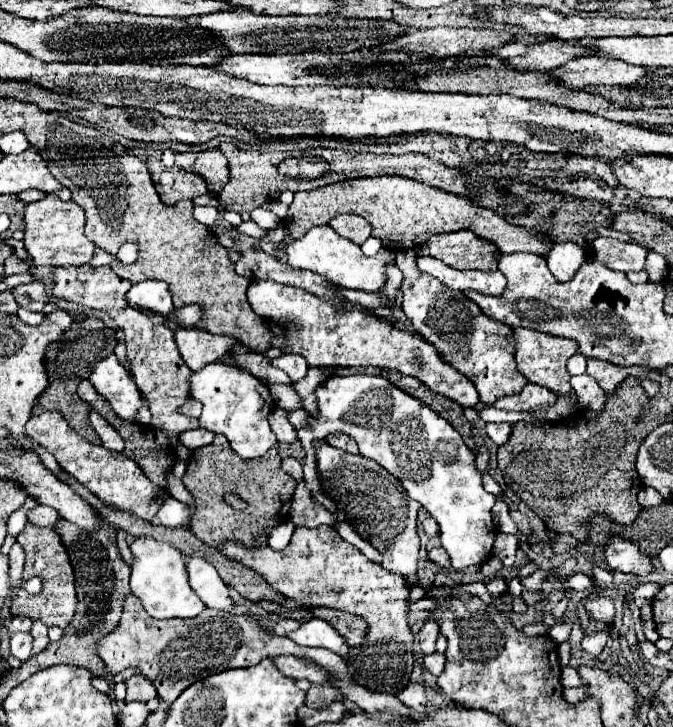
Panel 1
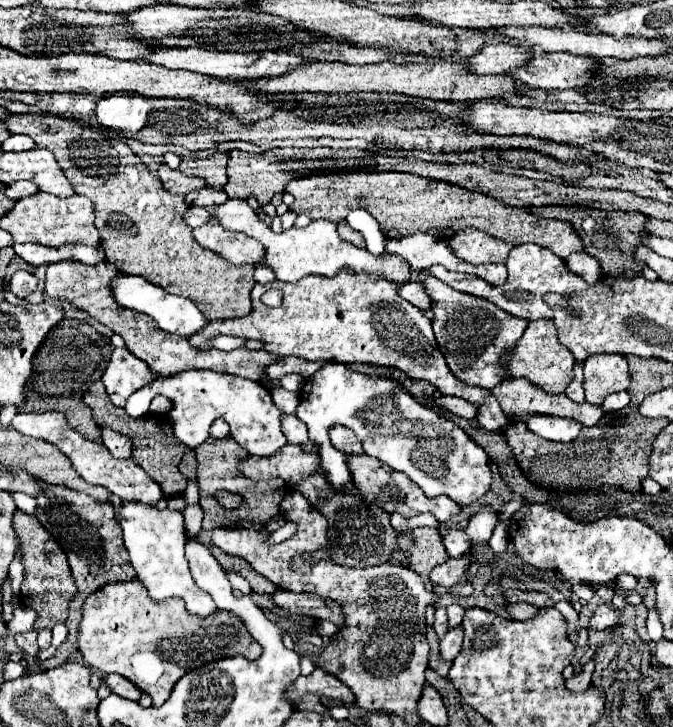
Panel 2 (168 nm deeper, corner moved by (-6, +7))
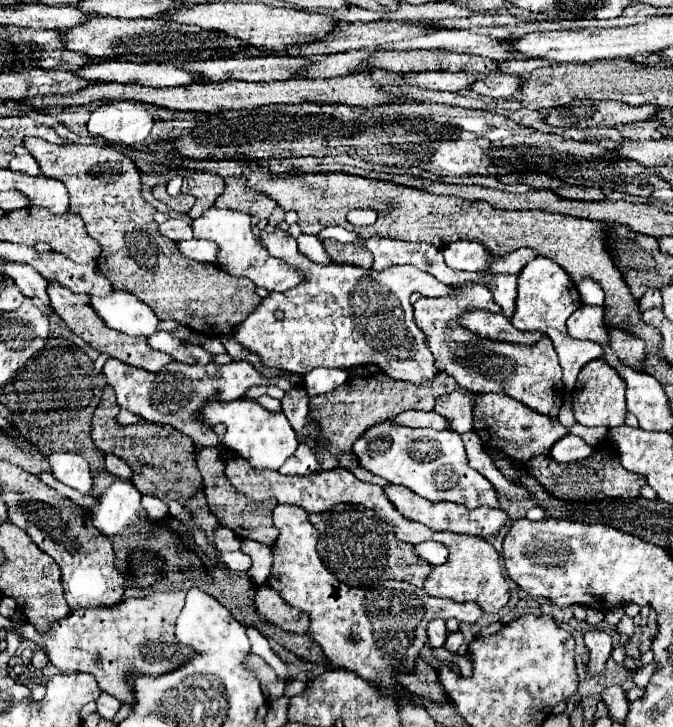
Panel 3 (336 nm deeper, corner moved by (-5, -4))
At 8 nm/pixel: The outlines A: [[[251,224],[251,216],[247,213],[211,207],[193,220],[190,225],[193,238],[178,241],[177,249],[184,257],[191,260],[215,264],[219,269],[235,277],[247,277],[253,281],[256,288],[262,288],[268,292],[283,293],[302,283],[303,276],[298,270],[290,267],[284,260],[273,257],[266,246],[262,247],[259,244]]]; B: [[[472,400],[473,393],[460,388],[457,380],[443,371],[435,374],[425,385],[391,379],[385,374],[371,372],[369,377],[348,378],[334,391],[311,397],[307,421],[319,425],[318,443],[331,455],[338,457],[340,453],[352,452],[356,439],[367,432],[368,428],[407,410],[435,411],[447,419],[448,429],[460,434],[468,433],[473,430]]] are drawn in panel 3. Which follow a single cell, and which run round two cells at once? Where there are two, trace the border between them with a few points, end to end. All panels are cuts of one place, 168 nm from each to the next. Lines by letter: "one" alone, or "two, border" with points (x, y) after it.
A: two, border (193, 238), (208, 239), (216, 246), (217, 251), (214, 263)
B: two, border (459, 388), (439, 396), (434, 402), (433, 410)

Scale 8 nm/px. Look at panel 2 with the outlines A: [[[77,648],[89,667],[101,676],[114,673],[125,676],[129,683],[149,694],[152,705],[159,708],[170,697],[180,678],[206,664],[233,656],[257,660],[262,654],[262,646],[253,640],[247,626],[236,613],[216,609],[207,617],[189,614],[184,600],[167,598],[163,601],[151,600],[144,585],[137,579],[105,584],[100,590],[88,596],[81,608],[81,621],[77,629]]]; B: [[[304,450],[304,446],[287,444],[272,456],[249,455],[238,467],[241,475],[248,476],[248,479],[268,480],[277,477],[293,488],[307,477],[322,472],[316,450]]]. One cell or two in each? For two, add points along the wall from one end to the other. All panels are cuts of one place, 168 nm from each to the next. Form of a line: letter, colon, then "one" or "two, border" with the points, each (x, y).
A: one
B: one

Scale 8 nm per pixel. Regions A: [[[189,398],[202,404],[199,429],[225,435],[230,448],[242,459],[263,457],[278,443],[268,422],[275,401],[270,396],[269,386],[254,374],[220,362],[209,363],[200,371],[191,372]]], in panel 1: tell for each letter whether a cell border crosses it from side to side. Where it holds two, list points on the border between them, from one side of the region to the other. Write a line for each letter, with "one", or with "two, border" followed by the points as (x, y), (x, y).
A: one

